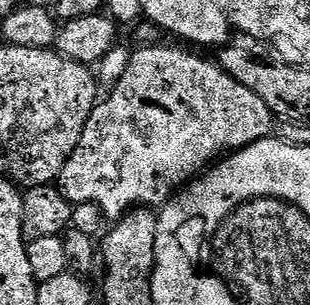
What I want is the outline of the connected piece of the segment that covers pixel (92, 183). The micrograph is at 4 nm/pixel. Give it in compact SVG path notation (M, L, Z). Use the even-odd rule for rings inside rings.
M149 43L141 47L141 50L136 50L133 53L131 63L127 63L127 71L123 71L123 79L119 79L119 83L115 83L115 87L108 90L106 97L109 98L106 101L105 98L98 100L97 105L91 111L91 115L87 119L87 127L83 127L83 135L79 139L75 151L71 151L63 171L57 176L55 182L62 195L73 206L82 205L83 203L95 203L113 223L120 221L125 214L133 209L164 206L165 202L173 200L182 186L194 180L202 171L210 168L218 160L219 155L228 155L238 149L245 148L251 143L261 141L264 137L270 136L275 129L275 118L272 111L267 107L267 103L263 103L263 99L259 99L259 95L255 95L255 91L247 91L247 87L243 87L243 83L235 83L235 79L231 79L231 75L227 75L222 71L216 60L208 61L207 58L200 57L197 54L200 52L190 51L188 48L185 48L186 50L176 49L173 45L161 44Z

